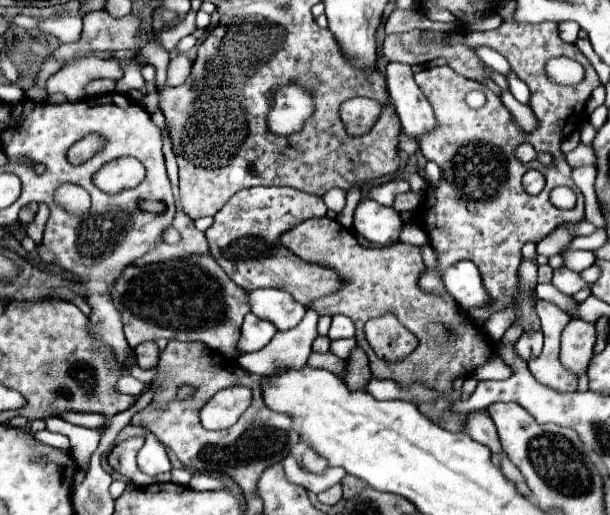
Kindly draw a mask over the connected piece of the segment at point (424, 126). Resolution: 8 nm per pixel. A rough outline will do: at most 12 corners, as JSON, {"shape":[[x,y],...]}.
{"shape":[[387,63],[385,79],[407,137],[437,127],[409,65]]}

